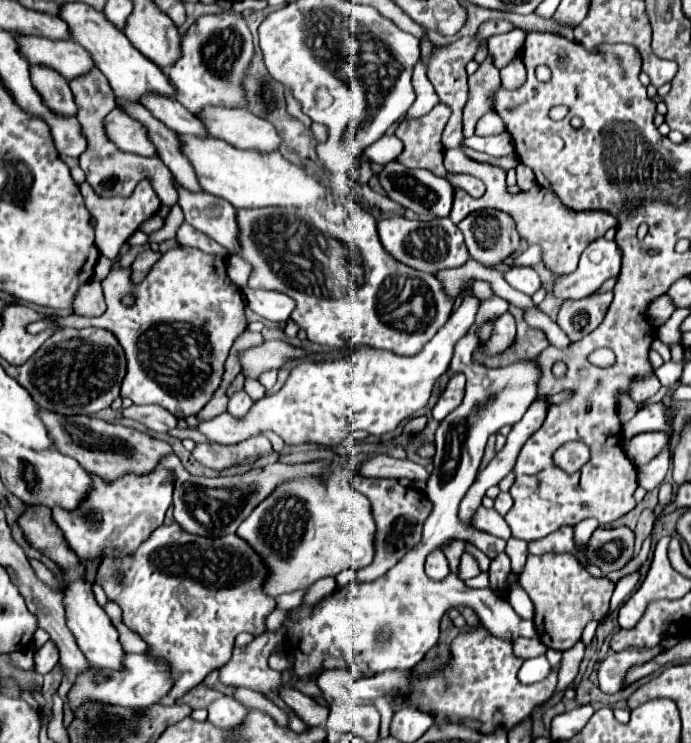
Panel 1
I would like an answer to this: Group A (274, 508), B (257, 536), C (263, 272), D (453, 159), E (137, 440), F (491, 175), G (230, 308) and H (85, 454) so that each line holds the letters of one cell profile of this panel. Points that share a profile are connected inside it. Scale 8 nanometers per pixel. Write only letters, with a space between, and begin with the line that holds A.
A B
C
D F
E H
G

